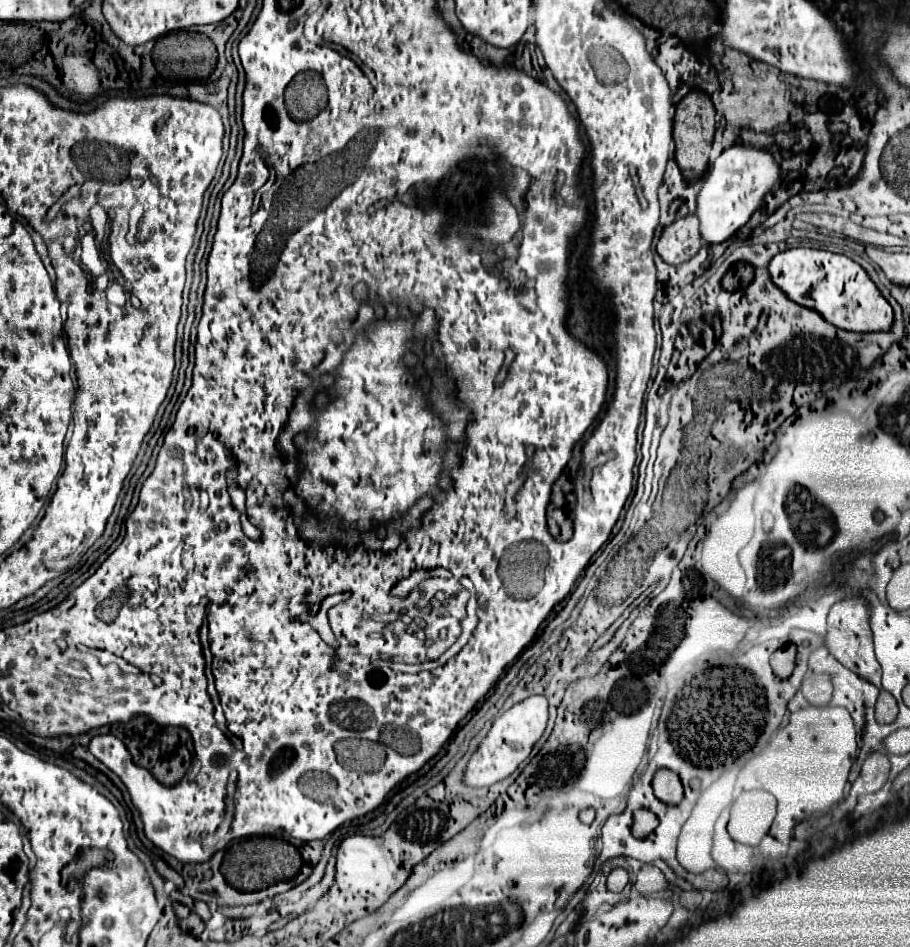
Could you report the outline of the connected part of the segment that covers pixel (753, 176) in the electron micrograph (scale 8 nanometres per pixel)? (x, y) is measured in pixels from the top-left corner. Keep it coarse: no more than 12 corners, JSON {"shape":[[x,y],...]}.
{"shape":[[736,144],[698,194],[702,244],[732,238],[782,170],[766,150]]}

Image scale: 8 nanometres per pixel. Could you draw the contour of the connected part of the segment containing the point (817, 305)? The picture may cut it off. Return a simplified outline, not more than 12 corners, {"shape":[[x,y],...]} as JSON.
{"shape":[[788,248],[770,276],[842,330],[890,330],[894,310],[848,256]]}

